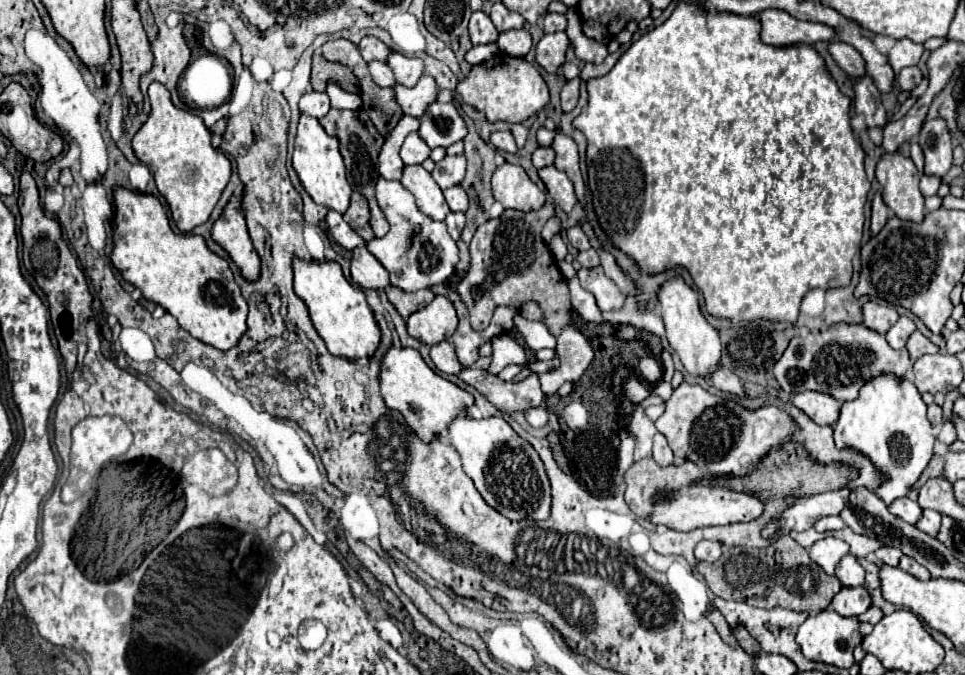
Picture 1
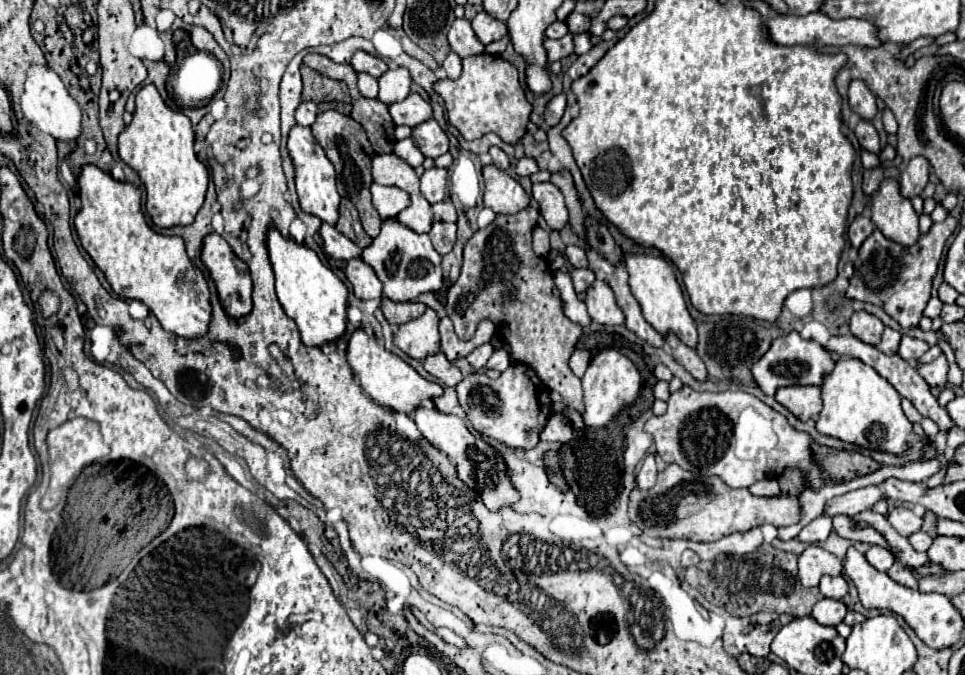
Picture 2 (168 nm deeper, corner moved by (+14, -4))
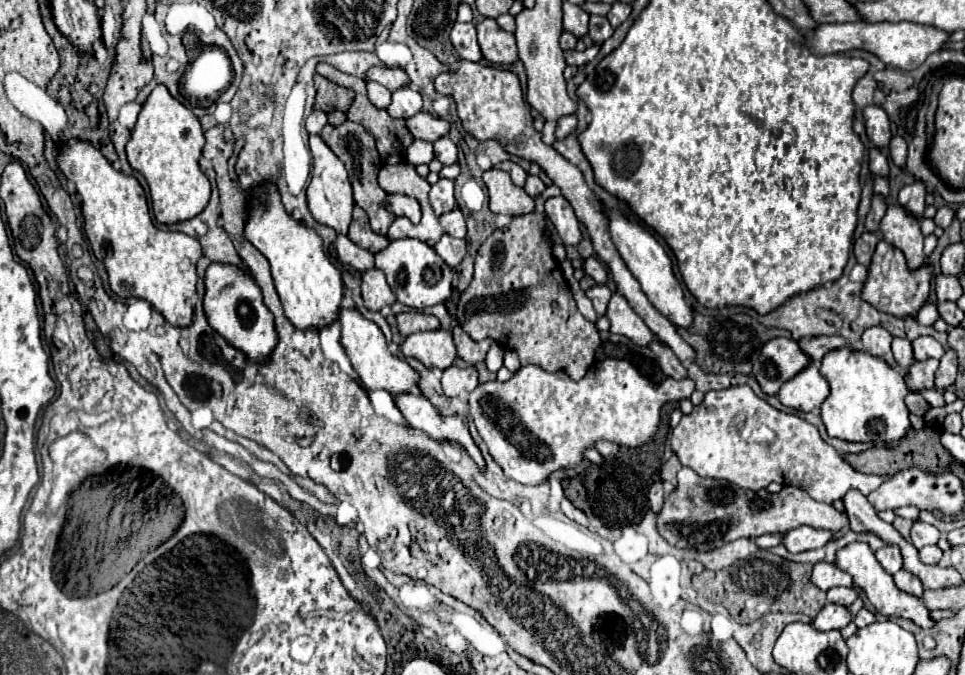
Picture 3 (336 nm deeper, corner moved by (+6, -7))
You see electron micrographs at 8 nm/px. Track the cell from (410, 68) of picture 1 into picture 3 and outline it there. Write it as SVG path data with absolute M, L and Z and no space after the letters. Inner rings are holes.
M401 88L397 92L393 92L393 100L391 100L391 106L387 108L387 112L393 116L393 118L411 118L413 114L421 112L421 94L415 92L413 88Z

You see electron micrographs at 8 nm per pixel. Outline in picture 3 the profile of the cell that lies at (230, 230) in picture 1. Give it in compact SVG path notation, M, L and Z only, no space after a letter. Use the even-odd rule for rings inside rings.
M211 264L205 274L203 310L209 326L217 334L221 334L229 342L229 346L241 350L245 358L249 358L249 362L253 364L269 362L269 354L277 346L275 322L273 322L273 314L263 304L261 288L247 272L229 264Z

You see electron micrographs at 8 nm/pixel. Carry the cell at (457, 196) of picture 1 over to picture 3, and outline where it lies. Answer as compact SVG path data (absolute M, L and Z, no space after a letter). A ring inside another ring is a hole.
M455 208L455 210L451 210L451 212L443 214L443 216L439 216L439 222L441 222L443 230L445 230L449 236L453 236L453 238L465 238L465 236L467 236L465 218L463 218L463 214L461 214L459 208Z

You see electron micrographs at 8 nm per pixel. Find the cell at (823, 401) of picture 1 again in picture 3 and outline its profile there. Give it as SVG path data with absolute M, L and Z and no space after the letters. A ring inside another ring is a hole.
M809 362L809 366L801 370L801 374L795 374L777 392L777 398L783 406L795 408L799 412L811 412L813 408L819 408L827 396L829 384L813 362Z

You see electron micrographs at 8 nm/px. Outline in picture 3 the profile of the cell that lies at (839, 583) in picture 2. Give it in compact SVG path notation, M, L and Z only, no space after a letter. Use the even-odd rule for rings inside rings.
M831 588L827 592L827 600L833 604L841 604L841 606L851 606L857 600L857 592L855 588Z

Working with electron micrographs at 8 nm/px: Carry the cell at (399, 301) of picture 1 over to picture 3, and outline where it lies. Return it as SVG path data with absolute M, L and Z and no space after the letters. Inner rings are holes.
M409 312L409 314L399 314L397 316L397 326L403 338L415 332L425 332L425 330L439 330L439 320L435 316L419 314L419 312Z

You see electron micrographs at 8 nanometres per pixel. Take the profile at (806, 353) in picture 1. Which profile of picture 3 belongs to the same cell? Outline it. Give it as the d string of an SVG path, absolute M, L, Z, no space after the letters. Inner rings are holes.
M773 338L765 342L757 362L753 364L753 376L761 390L769 396L777 394L781 384L799 374L809 364L799 344L791 338Z

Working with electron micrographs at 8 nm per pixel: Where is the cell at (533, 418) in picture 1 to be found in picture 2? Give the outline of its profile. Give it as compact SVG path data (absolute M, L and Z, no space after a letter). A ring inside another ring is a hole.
M561 413L551 415L539 435L541 441L557 441L557 443L567 443L571 437L573 437L573 429Z

